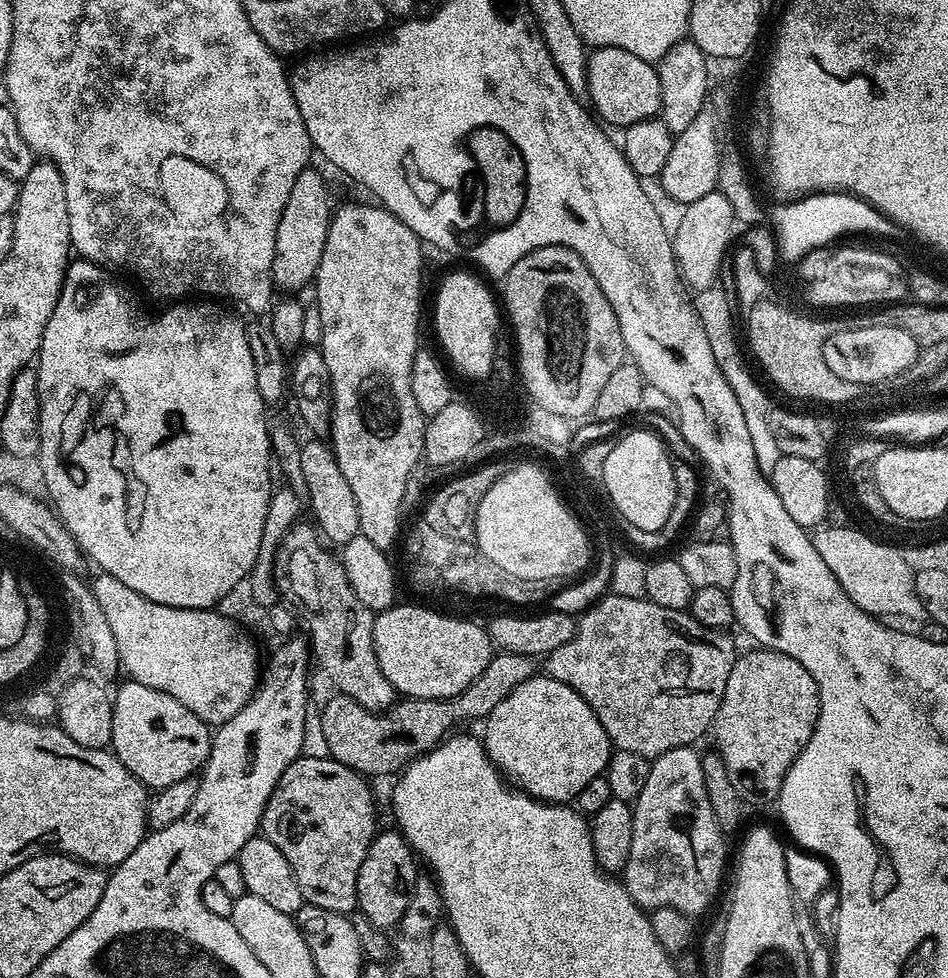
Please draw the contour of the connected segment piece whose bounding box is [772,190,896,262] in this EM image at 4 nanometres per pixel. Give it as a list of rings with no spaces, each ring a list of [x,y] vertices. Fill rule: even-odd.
[[[829,190],[825,193],[811,193],[794,202],[778,207],[773,216],[772,232],[776,238],[777,251],[784,259],[798,262],[811,252],[823,249],[828,243],[846,235],[864,232],[869,228],[876,234],[895,231],[895,224],[859,196]]]

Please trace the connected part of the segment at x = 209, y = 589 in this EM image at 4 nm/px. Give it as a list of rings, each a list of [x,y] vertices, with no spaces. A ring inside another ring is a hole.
[[[76,258],[71,261],[68,273],[64,275],[64,285],[60,291],[58,302],[54,306],[54,314],[50,314],[50,322],[46,322],[42,342],[38,353],[38,363],[35,365],[36,385],[40,395],[40,450],[38,461],[40,460],[40,472],[44,475],[44,488],[48,491],[47,499],[54,509],[61,522],[68,532],[76,540],[76,545],[80,547],[81,553],[88,556],[97,564],[100,572],[109,572],[122,586],[130,586],[130,590],[138,590],[142,598],[150,598],[150,602],[158,602],[162,606],[171,608],[206,608],[215,609],[219,600],[224,600],[236,587],[243,585],[252,574],[252,567],[258,558],[258,550],[262,546],[262,526],[266,526],[266,510],[270,506],[270,498],[274,491],[272,484],[272,474],[274,476],[274,459],[269,436],[270,420],[264,417],[266,405],[262,394],[258,394],[258,382],[254,378],[254,354],[250,354],[250,337],[245,321],[240,321],[238,317],[231,316],[224,307],[216,302],[196,302],[200,304],[188,304],[192,302],[176,302],[165,310],[161,316],[151,316],[144,312],[144,308],[119,284],[116,280],[111,280],[107,276],[109,273],[103,267],[97,266],[90,260]]]

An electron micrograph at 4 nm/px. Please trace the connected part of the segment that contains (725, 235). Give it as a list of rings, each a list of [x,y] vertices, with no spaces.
[[[715,191],[685,205],[681,212],[683,214],[672,234],[672,249],[676,252],[676,265],[680,268],[683,283],[689,289],[694,288],[692,290],[713,287],[717,283],[716,275],[720,272],[732,228],[736,226],[732,206],[721,193]]]

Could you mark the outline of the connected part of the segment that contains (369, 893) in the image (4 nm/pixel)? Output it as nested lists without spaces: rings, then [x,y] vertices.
[[[399,830],[392,832],[377,831],[370,842],[370,850],[366,850],[366,858],[362,858],[362,866],[358,870],[356,883],[356,906],[376,928],[392,930],[400,923],[406,906],[409,905],[418,875],[418,857],[406,838]]]

